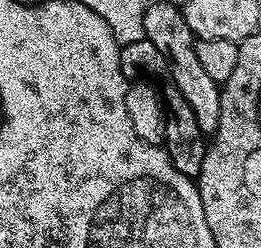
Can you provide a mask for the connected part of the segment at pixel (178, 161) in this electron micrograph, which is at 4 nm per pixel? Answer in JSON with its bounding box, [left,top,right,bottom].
[120,37,208,179]

